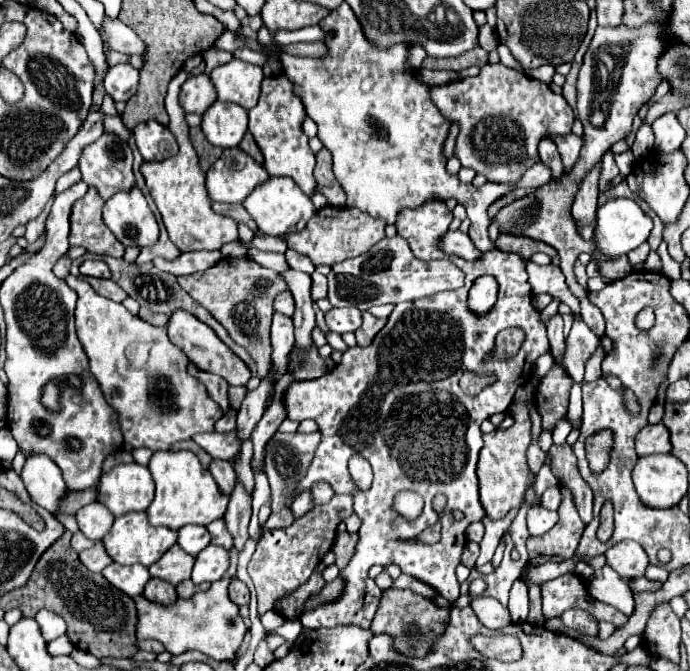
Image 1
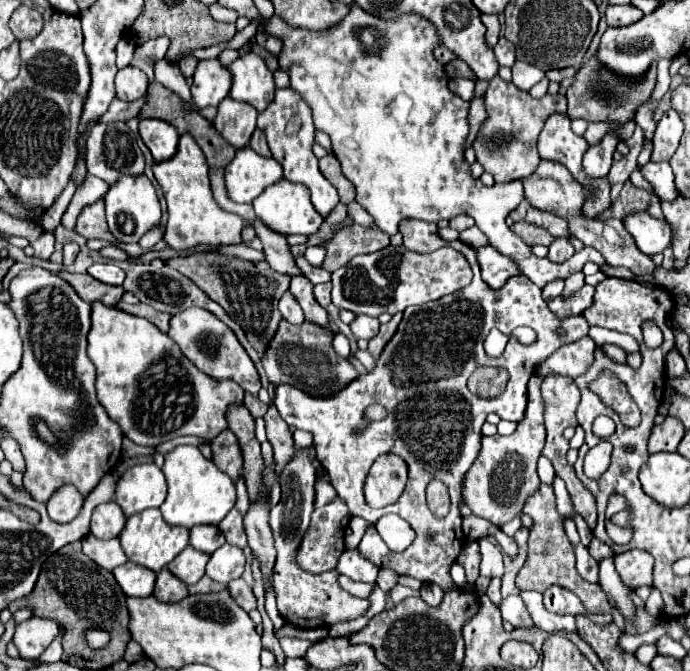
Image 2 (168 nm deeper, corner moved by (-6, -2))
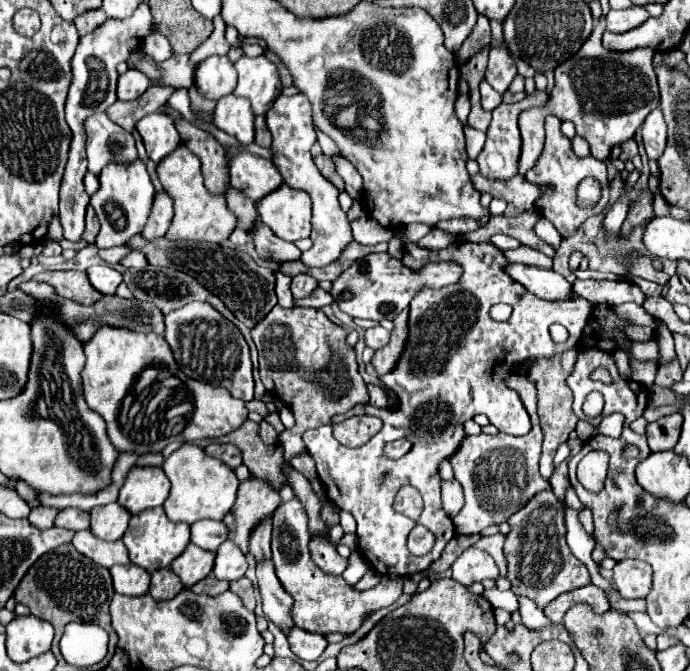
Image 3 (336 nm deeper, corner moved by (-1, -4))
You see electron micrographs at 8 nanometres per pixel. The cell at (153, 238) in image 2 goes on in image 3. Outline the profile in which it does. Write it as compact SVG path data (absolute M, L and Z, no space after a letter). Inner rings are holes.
M166 192L156 194L154 198L154 206L152 206L152 214L142 230L142 238L144 240L156 240L162 238L172 222L172 200L168 200Z

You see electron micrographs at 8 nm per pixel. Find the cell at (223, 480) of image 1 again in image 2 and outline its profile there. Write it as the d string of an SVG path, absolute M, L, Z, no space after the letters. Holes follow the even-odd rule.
M229 430L221 432L211 442L211 450L213 450L215 466L219 470L227 472L231 476L231 480L235 482L239 478L239 474L241 474L241 468L243 468L243 456L241 456L237 436L233 436L233 432L229 432Z

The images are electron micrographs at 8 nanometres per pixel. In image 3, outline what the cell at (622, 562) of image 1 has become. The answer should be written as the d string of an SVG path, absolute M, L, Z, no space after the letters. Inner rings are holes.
M620 560L614 566L614 586L622 598L646 598L652 588L652 568L642 560Z

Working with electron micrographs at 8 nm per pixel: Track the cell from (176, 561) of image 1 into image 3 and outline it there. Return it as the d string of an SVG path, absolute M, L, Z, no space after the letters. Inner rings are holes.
M188 544L186 550L170 564L170 570L182 580L186 588L196 584L198 580L206 578L214 566L214 552L200 550L194 544Z

